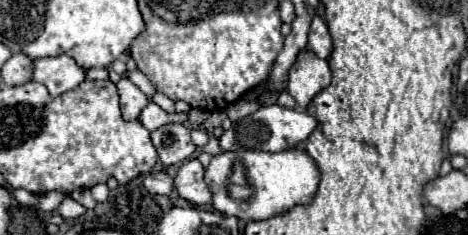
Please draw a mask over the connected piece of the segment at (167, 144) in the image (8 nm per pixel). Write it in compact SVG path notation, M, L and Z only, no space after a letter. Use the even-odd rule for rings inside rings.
M183 124L163 126L151 134L151 140L165 166L179 164L179 162L191 158L193 152L197 150L197 146L191 140L189 128L185 128Z

